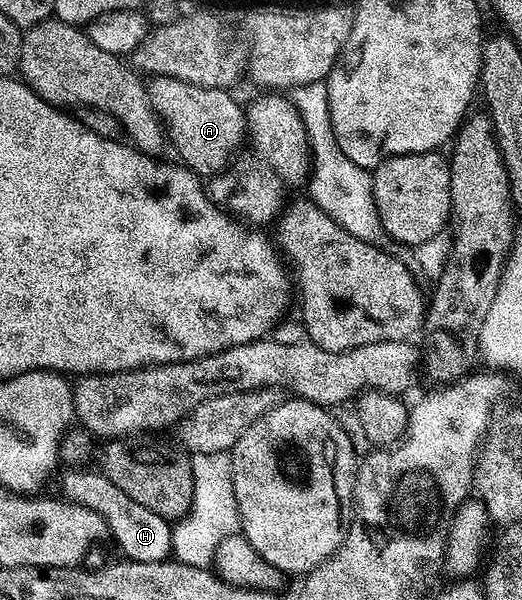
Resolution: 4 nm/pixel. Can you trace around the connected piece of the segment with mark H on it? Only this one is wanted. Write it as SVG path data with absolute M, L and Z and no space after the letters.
M72 471L64 481L63 493L78 505L96 511L106 521L109 536L114 537L121 553L127 560L154 563L167 560L173 552L173 526L166 518L149 511L136 500L129 498L123 489L112 483L100 471Z

